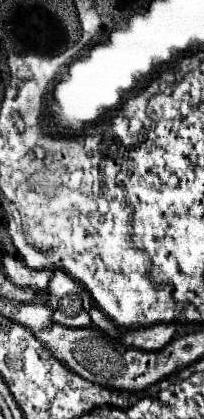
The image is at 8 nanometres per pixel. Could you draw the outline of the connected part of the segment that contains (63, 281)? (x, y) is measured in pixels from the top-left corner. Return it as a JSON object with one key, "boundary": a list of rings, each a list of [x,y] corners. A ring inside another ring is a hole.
{"boundary":[[[55,270],[47,290],[53,322],[69,328],[91,326],[89,318],[91,298],[89,292],[79,282],[73,282],[73,278],[69,278],[65,272]]]}

